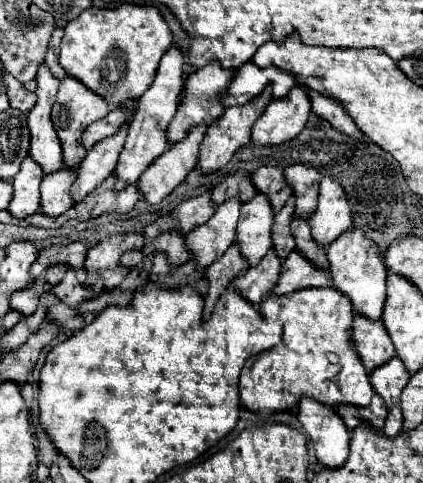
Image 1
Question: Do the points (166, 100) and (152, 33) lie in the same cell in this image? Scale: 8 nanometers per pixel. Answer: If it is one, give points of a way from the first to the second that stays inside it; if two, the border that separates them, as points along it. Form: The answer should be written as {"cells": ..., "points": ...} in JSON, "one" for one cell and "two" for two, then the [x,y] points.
{"cells":"two","points":[[138,100],[149,88],[149,85],[153,83],[161,57],[173,44]]}

